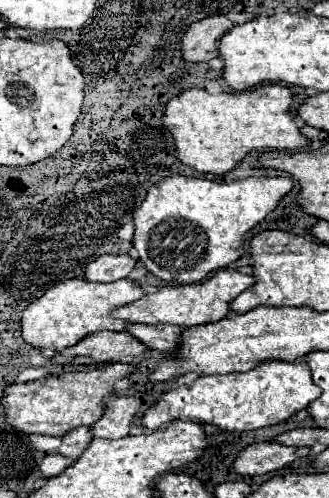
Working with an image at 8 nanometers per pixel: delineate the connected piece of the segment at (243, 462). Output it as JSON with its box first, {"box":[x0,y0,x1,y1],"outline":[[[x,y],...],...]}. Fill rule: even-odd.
{"box":[234,441,310,475],"outline":[[[276,441],[252,443],[238,455],[234,469],[240,475],[264,475],[270,471],[278,471],[294,459],[306,457],[308,453],[310,447],[286,447]]]}

